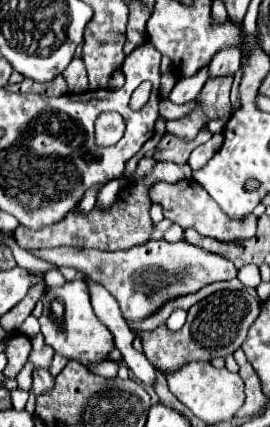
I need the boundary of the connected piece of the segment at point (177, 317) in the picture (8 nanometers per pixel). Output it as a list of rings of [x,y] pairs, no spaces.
[[[175,310],[175,312],[171,314],[171,318],[167,320],[167,328],[169,328],[169,330],[181,330],[183,324],[185,324],[185,318],[187,318],[187,312]]]

